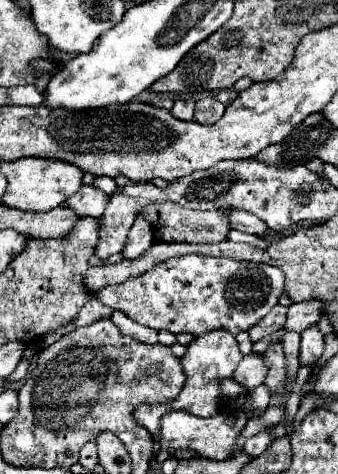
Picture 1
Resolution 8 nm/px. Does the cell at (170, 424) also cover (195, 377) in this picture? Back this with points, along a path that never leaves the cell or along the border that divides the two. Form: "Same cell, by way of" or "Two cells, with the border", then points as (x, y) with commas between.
Two cells, with the border (155, 437), (160, 431), (160, 418), (164, 414), (172, 412), (172, 410), (185, 410), (194, 416), (209, 418), (226, 409)

